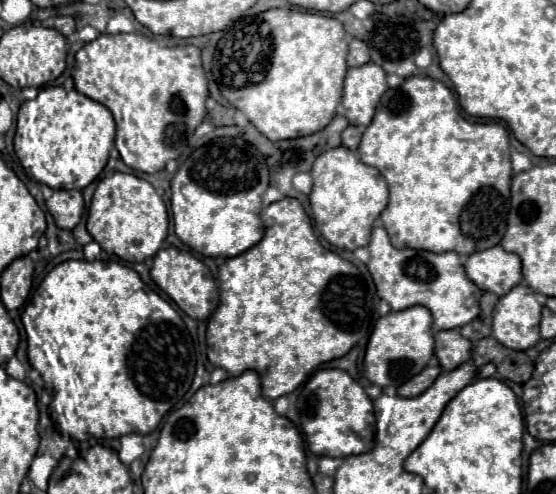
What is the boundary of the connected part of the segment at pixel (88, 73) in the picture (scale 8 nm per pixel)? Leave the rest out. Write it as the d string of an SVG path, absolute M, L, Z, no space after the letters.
M100 34L96 40L84 44L76 52L74 68L76 90L100 104L104 104L116 120L116 150L126 166L136 172L158 172L168 160L178 158L188 146L188 138L202 124L206 116L208 80L202 68L200 50L196 46L158 46L142 34Z

